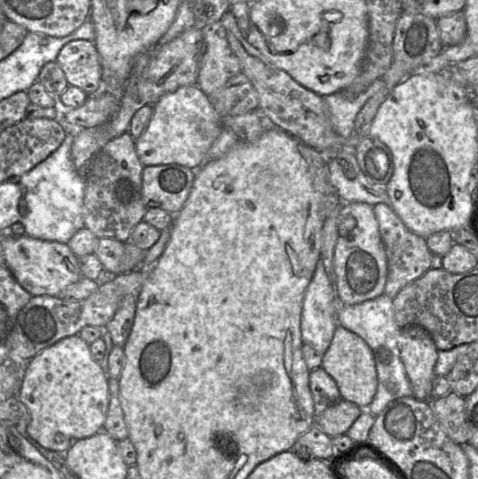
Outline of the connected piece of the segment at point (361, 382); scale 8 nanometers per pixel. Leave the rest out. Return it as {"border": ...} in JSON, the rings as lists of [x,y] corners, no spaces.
{"border":[[[338,325],[331,344],[323,354],[321,367],[335,381],[341,399],[353,402],[362,409],[370,405],[378,385],[376,361],[373,351],[360,336]]]}

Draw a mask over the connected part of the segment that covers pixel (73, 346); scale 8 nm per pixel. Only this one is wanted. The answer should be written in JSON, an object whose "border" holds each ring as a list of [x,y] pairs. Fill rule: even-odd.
{"border":[[[78,334],[59,340],[30,359],[17,395],[31,415],[28,436],[46,449],[65,453],[75,441],[104,430],[109,408],[108,376]]]}

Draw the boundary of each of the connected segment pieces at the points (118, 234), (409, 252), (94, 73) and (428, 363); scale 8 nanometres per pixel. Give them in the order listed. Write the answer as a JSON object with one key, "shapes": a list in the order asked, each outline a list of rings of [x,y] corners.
{"shapes":[[[[128,132],[111,139],[89,163],[85,175],[84,225],[97,238],[108,237],[121,242],[130,241],[133,228],[140,221],[144,221],[147,207],[141,195],[143,167],[136,153],[135,139]]],[[[378,203],[374,205],[373,209],[387,258],[387,278],[384,295],[394,299],[402,288],[431,269],[433,253],[429,250],[425,238],[410,231],[390,205]]],[[[73,40],[60,50],[56,59],[70,86],[95,95],[102,89],[102,67],[94,42]]],[[[412,325],[400,330],[400,357],[412,386],[412,396],[431,401],[438,349],[427,330]]]]}

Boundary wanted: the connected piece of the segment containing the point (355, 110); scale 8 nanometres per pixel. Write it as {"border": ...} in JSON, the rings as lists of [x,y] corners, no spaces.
{"border":[[[382,78],[375,80],[364,92],[351,97],[347,92],[336,92],[322,96],[328,108],[335,132],[344,139],[354,134],[355,119],[367,100],[376,94],[384,83]]]}

